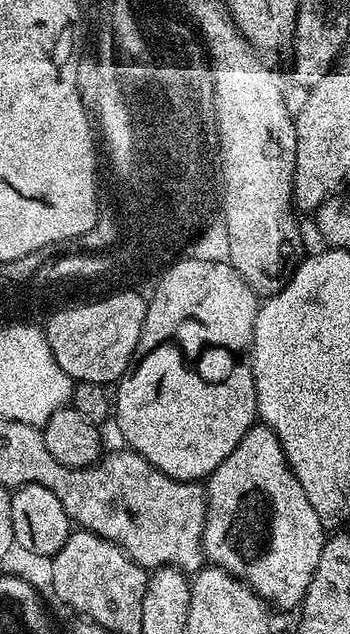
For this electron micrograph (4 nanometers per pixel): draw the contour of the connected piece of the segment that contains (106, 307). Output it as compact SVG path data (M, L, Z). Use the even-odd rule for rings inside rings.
M133 289L120 290L117 294L84 302L81 306L68 306L52 315L49 313L46 333L58 368L76 382L119 383L120 377L128 373L137 353L145 309L145 295Z

